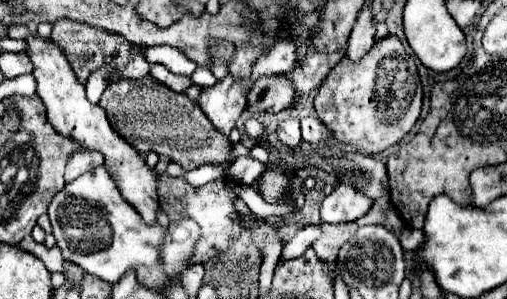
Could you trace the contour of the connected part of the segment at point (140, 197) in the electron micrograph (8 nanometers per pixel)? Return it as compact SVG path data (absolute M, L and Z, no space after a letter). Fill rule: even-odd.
M37 34L27 38L29 44L29 58L33 62L33 76L37 80L37 94L41 96L49 124L63 136L73 138L83 150L97 150L105 156L105 168L115 178L123 198L137 208L145 222L155 222L157 218L157 172L151 170L145 162L145 156L131 148L109 124L105 110L99 104L91 104L85 98L85 86L77 80L75 72L71 70L63 50L53 44L45 42Z

